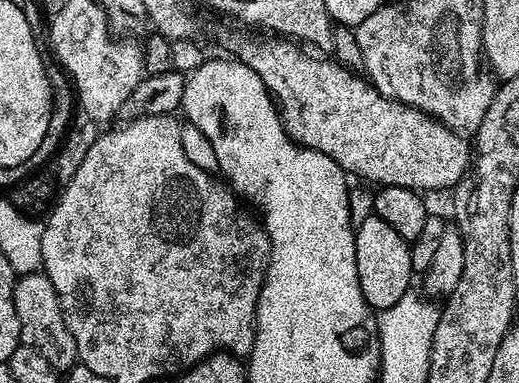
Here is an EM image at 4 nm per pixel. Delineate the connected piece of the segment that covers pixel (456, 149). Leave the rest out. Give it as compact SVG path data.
M247 30L231 32L227 36L227 48L234 59L249 66L261 78L281 109L283 128L296 144L325 154L344 173L363 180L372 180L375 186L405 186L420 194L439 192L442 188L454 189L467 175L473 163L473 148L460 133L447 128L440 120L399 104L381 95L374 84L352 69L345 68L334 59L318 60L310 51L304 50L296 41L280 38L274 34L252 34Z

